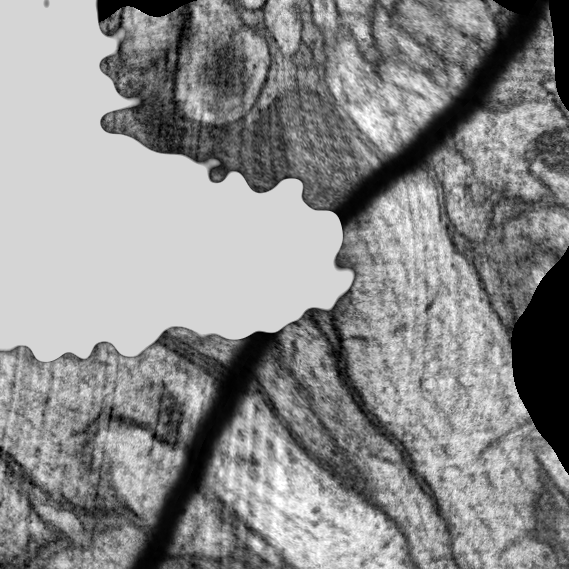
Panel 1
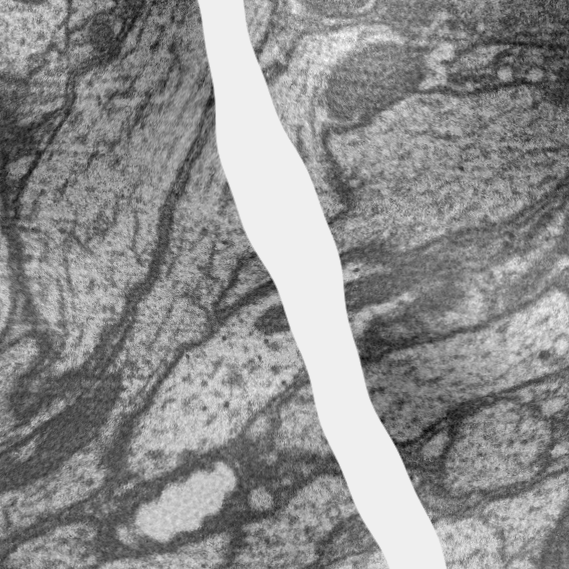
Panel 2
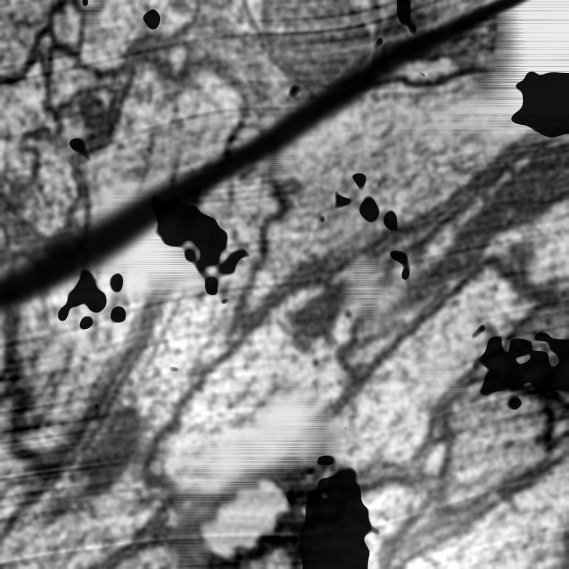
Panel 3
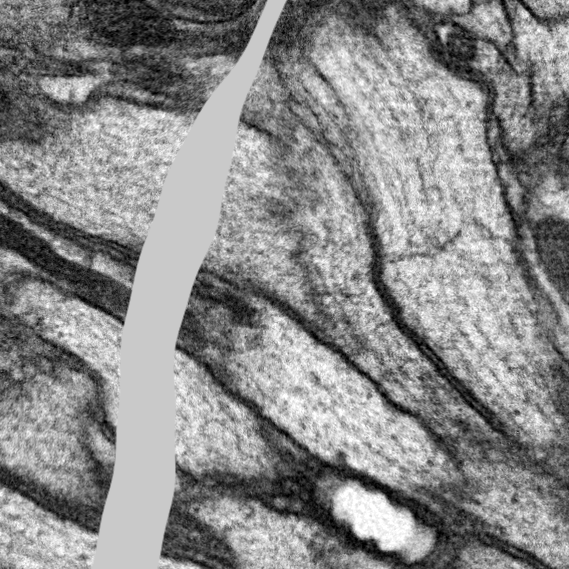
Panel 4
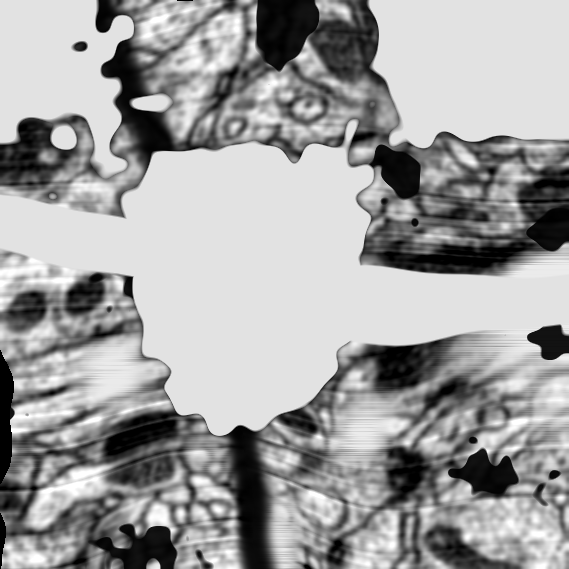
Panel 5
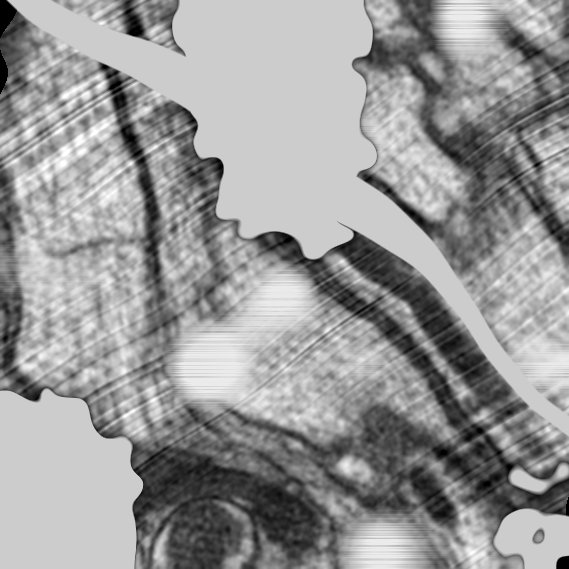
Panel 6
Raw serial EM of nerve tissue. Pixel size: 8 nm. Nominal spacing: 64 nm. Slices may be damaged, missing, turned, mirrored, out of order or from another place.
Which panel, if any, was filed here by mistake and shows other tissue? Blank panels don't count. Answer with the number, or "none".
5

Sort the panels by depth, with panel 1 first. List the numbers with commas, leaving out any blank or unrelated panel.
1, 6, 4, 3, 2

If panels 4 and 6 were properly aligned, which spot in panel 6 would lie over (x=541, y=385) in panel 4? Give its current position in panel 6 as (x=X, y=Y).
(x=41, y=77)

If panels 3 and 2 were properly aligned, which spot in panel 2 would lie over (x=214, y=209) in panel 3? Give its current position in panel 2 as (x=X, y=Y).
(x=178, y=244)

